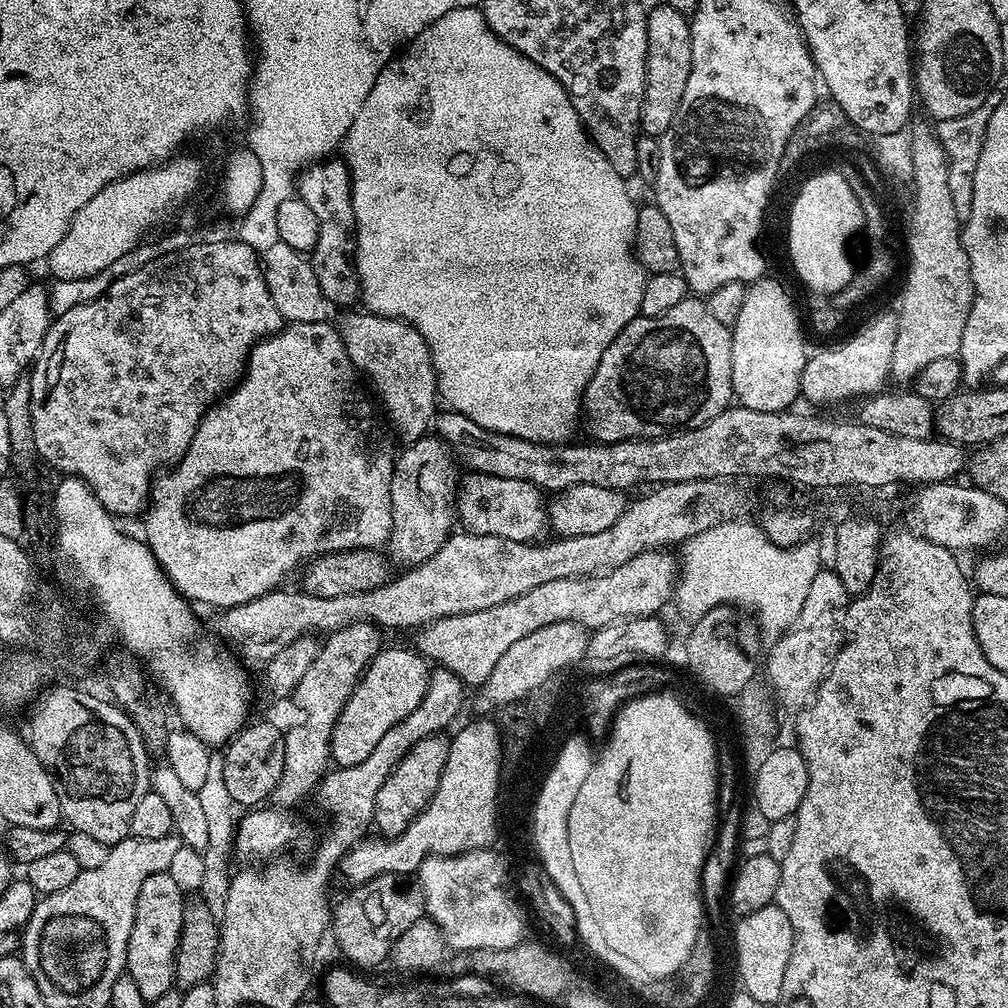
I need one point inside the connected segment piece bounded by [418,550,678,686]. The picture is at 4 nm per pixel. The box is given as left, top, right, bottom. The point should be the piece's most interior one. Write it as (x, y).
(470, 644)

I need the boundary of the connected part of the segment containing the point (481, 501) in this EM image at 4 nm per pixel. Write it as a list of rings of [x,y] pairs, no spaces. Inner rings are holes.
[[[472,472],[458,484],[454,505],[458,524],[463,531],[479,536],[494,536],[501,542],[526,544],[536,542],[546,532],[546,496],[525,480],[488,476],[485,472]]]

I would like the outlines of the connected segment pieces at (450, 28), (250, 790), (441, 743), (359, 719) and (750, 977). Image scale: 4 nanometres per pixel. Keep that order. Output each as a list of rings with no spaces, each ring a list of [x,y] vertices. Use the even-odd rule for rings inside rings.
[[[474,7],[474,8],[451,8],[451,10],[450,10],[450,11],[449,11],[449,12],[447,12],[447,13],[446,13],[446,14],[445,14],[445,15],[444,15],[444,16],[443,16],[443,17],[442,17],[442,18],[438,18],[438,22],[434,22],[434,23],[433,23],[433,24],[432,24],[432,25],[430,25],[430,27],[428,27],[428,28],[427,28],[427,30],[425,30],[425,31],[424,31],[424,32],[421,32],[421,33],[420,33],[420,35],[419,35],[419,36],[417,36],[417,37],[416,37],[416,39],[415,39],[415,40],[413,40],[413,41],[411,41],[411,44],[410,44],[410,47],[409,47],[409,48],[408,48],[408,49],[407,49],[407,51],[408,51],[408,50],[409,50],[409,52],[408,52],[408,53],[406,53],[406,54],[405,54],[405,56],[403,56],[403,54],[400,54],[400,55],[397,55],[397,56],[396,56],[396,57],[395,57],[395,58],[393,58],[393,59],[391,59],[391,60],[389,60],[389,61],[388,61],[388,63],[387,63],[387,64],[385,64],[385,65],[384,65],[384,69],[383,69],[383,70],[382,70],[382,71],[380,71],[380,73],[379,73],[379,74],[378,74],[378,78],[377,78],[377,79],[376,79],[376,81],[375,81],[375,82],[374,82],[374,90],[370,90],[370,94],[366,94],[366,102],[362,102],[362,110],[358,110],[358,114],[357,114],[357,115],[356,115],[356,117],[355,117],[355,118],[354,118],[354,122],[353,122],[353,123],[352,123],[352,125],[351,125],[351,126],[350,126],[350,130],[349,130],[349,131],[348,131],[348,133],[347,133],[347,134],[345,134],[345,135],[344,135],[344,139],[343,139],[343,141],[342,141],[342,159],[343,159],[343,161],[344,161],[344,163],[345,163],[345,164],[347,164],[347,166],[348,166],[348,173],[349,173],[349,174],[350,174],[350,178],[351,178],[351,179],[352,179],[352,205],[353,205],[353,206],[354,206],[354,218],[355,218],[355,219],[356,219],[356,254],[355,254],[355,257],[354,257],[354,263],[355,263],[355,265],[356,265],[356,277],[358,277],[358,279],[360,279],[360,300],[361,300],[361,301],[362,301],[362,304],[365,304],[365,306],[366,306],[366,307],[364,307],[364,308],[365,308],[365,309],[367,309],[367,311],[368,311],[368,312],[369,312],[369,313],[372,313],[372,314],[373,314],[373,315],[375,315],[375,316],[386,316],[386,317],[388,317],[388,318],[390,318],[390,319],[396,319],[396,320],[403,320],[403,321],[404,321],[404,322],[405,322],[405,323],[407,323],[407,324],[411,324],[411,325],[412,325],[412,326],[413,326],[413,327],[415,327],[415,328],[416,328],[416,329],[417,329],[417,331],[419,331],[419,332],[420,332],[420,334],[421,334],[421,336],[422,336],[422,338],[424,338],[424,339],[425,339],[425,342],[426,342],[426,346],[428,346],[428,347],[429,347],[429,354],[431,354],[431,355],[432,355],[432,362],[433,362],[433,370],[434,370],[434,371],[435,371],[435,372],[436,372],[436,391],[437,391],[437,393],[438,393],[438,396],[439,396],[439,399],[440,399],[440,400],[441,400],[441,401],[443,401],[443,403],[444,403],[444,400],[445,400],[445,402],[446,402],[446,403],[448,403],[448,404],[445,404],[445,405],[447,405],[447,407],[448,407],[448,408],[449,408],[449,409],[451,409],[451,411],[453,411],[453,412],[461,412],[461,413],[462,413],[462,414],[466,414],[466,418],[470,418],[470,419],[471,419],[471,420],[473,420],[473,421],[474,421],[474,422],[478,422],[478,426],[482,426],[482,427],[483,427],[483,428],[485,428],[485,429],[486,429],[486,430],[490,430],[490,431],[491,431],[491,432],[497,432],[497,434],[499,434],[499,436],[513,436],[513,437],[514,437],[514,438],[526,438],[526,439],[527,439],[527,440],[533,440],[533,441],[534,441],[534,442],[538,442],[538,443],[539,443],[539,444],[558,444],[558,443],[561,443],[561,442],[564,442],[564,441],[567,441],[567,440],[568,440],[568,439],[569,439],[569,437],[571,437],[571,436],[568,436],[568,435],[570,435],[570,434],[571,434],[571,432],[572,432],[572,431],[574,431],[574,430],[575,430],[575,428],[576,428],[576,419],[578,419],[578,418],[579,418],[579,419],[581,419],[581,416],[582,416],[582,401],[583,401],[583,398],[584,398],[584,391],[585,391],[585,390],[586,390],[586,386],[587,386],[587,385],[588,385],[588,383],[589,383],[589,382],[590,382],[590,378],[591,378],[591,377],[592,377],[592,375],[593,375],[593,374],[594,374],[594,370],[598,370],[598,362],[602,362],[602,354],[606,354],[606,346],[610,346],[610,342],[614,342],[614,338],[618,338],[618,334],[619,334],[619,333],[620,333],[620,331],[622,331],[622,330],[623,330],[623,329],[624,329],[624,327],[626,327],[626,326],[627,326],[627,325],[628,325],[628,324],[629,324],[629,323],[630,323],[630,322],[631,322],[631,320],[634,320],[634,319],[636,319],[636,317],[637,317],[637,316],[639,316],[639,315],[640,315],[640,307],[641,307],[641,306],[642,306],[642,290],[643,290],[643,289],[644,289],[644,282],[645,282],[645,279],[646,279],[646,270],[645,270],[645,269],[644,269],[644,268],[643,268],[643,266],[642,266],[642,265],[641,265],[641,264],[640,264],[640,262],[639,262],[639,260],[637,260],[637,258],[636,258],[636,253],[635,253],[635,251],[634,251],[634,245],[635,245],[635,243],[636,243],[636,209],[637,209],[637,207],[638,207],[638,204],[637,204],[637,201],[636,201],[636,202],[634,202],[634,201],[632,201],[632,196],[631,196],[631,194],[630,194],[630,193],[628,193],[628,188],[627,188],[627,186],[626,186],[626,185],[624,185],[624,184],[627,184],[627,183],[626,183],[626,180],[625,180],[625,177],[622,177],[622,176],[620,176],[620,175],[619,175],[619,174],[618,174],[618,170],[614,170],[614,166],[610,166],[610,162],[606,162],[606,154],[602,154],[602,150],[598,150],[598,146],[597,146],[597,145],[596,145],[596,143],[594,143],[594,141],[592,141],[592,138],[591,138],[591,136],[589,136],[589,134],[588,134],[588,129],[587,129],[587,128],[585,128],[585,126],[584,126],[584,124],[583,124],[583,122],[582,122],[582,121],[581,121],[581,120],[580,120],[580,116],[579,116],[579,114],[578,114],[578,113],[576,113],[576,108],[575,108],[575,107],[574,107],[574,105],[572,105],[572,99],[570,99],[570,97],[568,97],[568,92],[567,92],[567,91],[566,91],[566,90],[565,90],[565,89],[564,89],[564,87],[562,87],[562,86],[561,86],[561,84],[560,84],[560,83],[558,83],[558,81],[557,81],[557,80],[555,80],[555,79],[554,79],[554,78],[553,78],[553,77],[552,77],[552,76],[551,76],[551,75],[550,75],[550,74],[549,74],[549,73],[548,73],[548,72],[547,72],[547,71],[546,71],[546,70],[544,70],[544,69],[543,69],[543,68],[542,68],[542,66],[538,66],[538,65],[537,65],[537,64],[535,64],[535,63],[534,63],[534,62],[533,62],[533,61],[532,61],[532,60],[531,60],[531,59],[530,59],[530,57],[528,57],[528,56],[526,56],[526,55],[524,55],[524,53],[523,53],[523,52],[519,52],[519,50],[517,50],[517,49],[516,49],[516,48],[511,48],[511,47],[510,47],[510,46],[509,46],[509,44],[507,44],[507,43],[506,43],[506,41],[504,41],[504,40],[501,40],[501,39],[500,39],[500,37],[498,37],[498,36],[496,36],[496,35],[495,35],[495,34],[494,34],[494,30],[493,30],[493,29],[492,29],[492,27],[490,27],[490,25],[488,25],[488,19],[487,19],[487,18],[486,18],[486,17],[484,17],[484,13],[483,13],[483,11],[481,11],[481,9],[480,9],[480,8],[479,8],[479,7]]]
[[[264,720],[261,724],[249,723],[240,729],[223,749],[222,778],[230,793],[233,805],[252,810],[263,805],[271,797],[278,778],[282,778],[282,766],[286,766],[286,746],[283,727]]]
[[[447,735],[422,738],[407,754],[398,762],[398,766],[382,782],[382,790],[378,790],[378,798],[374,802],[374,828],[381,837],[391,838],[400,836],[414,822],[417,814],[424,809],[434,798],[438,790],[438,782],[442,778],[442,770],[446,766],[448,746],[450,740]]]
[[[388,648],[376,653],[361,676],[354,694],[346,702],[332,735],[332,764],[345,768],[362,762],[382,742],[386,730],[398,726],[422,702],[426,694],[430,664],[419,651]]]
[[[770,903],[762,910],[745,912],[736,924],[736,955],[734,962],[742,966],[738,974],[742,991],[750,994],[765,1006],[776,1006],[780,1003],[782,994],[782,978],[786,974],[786,962],[790,962],[792,944],[796,940],[796,933],[790,926],[790,918],[775,903]]]

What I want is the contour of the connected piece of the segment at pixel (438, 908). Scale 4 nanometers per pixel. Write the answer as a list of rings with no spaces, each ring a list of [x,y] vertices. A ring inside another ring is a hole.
[[[495,847],[473,848],[457,856],[427,856],[418,869],[427,919],[442,930],[445,945],[456,952],[509,948],[525,939],[524,916],[508,893],[508,868]]]

